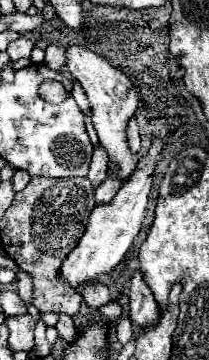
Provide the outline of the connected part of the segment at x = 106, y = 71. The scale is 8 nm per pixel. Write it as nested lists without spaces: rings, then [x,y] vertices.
[[[71,45],[65,49],[65,63],[67,63],[67,69],[71,71],[71,75],[81,83],[81,87],[89,99],[91,115],[93,115],[91,121],[99,135],[99,143],[107,149],[109,161],[119,169],[119,177],[127,179],[139,161],[139,155],[129,153],[127,137],[125,137],[127,121],[133,117],[133,113],[137,109],[137,93],[135,93],[133,83],[129,81],[129,77],[125,73],[121,73],[119,69],[109,65],[101,55],[89,51],[87,47],[81,47],[81,45]]]

